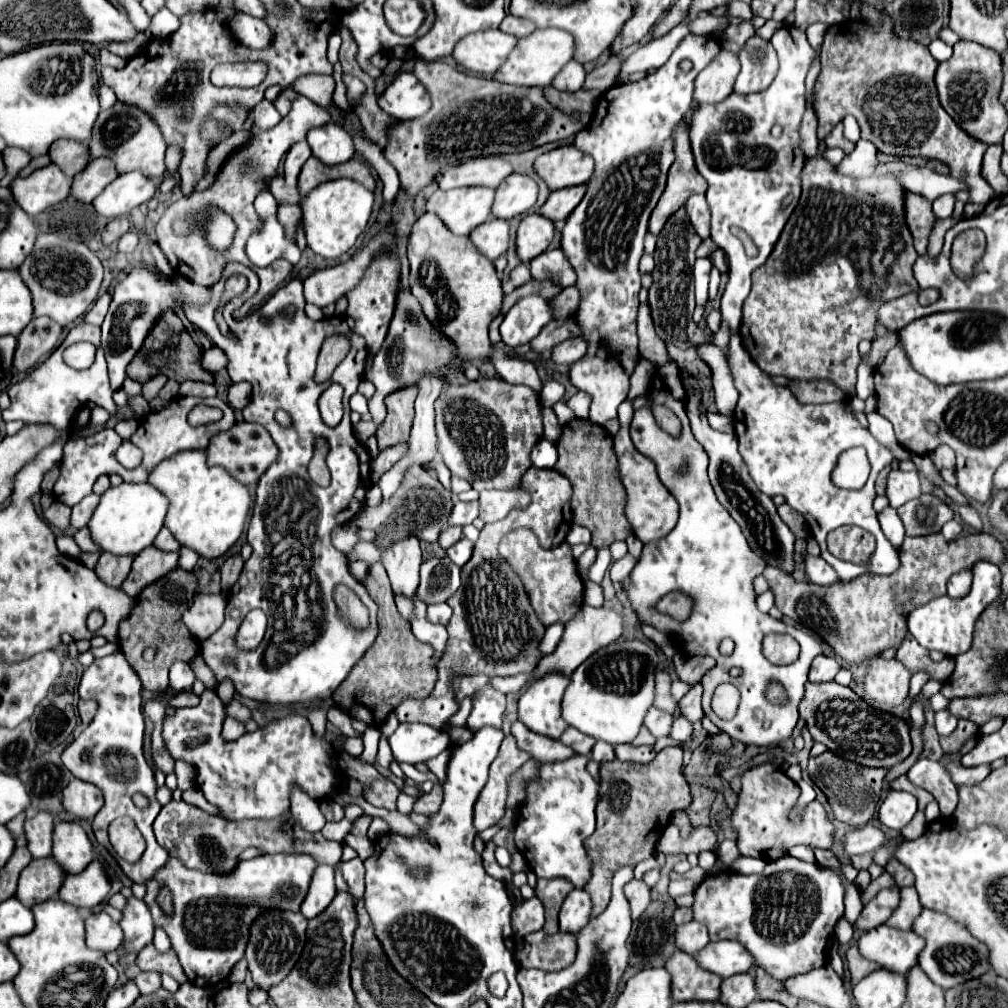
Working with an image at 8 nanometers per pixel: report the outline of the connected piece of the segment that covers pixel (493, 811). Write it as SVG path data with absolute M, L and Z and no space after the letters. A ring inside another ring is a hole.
M505 735L499 755L491 763L489 781L483 787L483 791L479 793L479 799L475 801L473 825L477 831L493 827L505 815L509 779L513 777L513 773L517 773L521 769L521 765L527 759L531 759L531 755L517 747L515 737Z

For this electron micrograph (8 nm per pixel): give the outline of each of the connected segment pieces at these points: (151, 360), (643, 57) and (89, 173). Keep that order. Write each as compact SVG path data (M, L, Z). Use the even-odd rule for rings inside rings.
M167 309L153 325L153 329L149 331L147 339L143 341L141 349L137 351L137 355L133 357L133 361L127 365L127 377L131 377L133 381L139 383L147 383L151 377L155 377L157 373L165 373L169 379L175 379L179 383L193 379L193 381L203 381L203 383L213 383L213 375L207 373L205 369L201 369L201 349L193 343L191 335L187 333L187 329L183 327L181 319Z
M679 23L677 27L673 27L667 35L649 41L647 45L639 47L635 53L629 55L627 63L621 67L621 71L617 76L615 84L621 83L621 79L628 73L635 71L649 71L649 69L657 69L663 67L667 63L667 59L671 57L671 51L675 49L675 45L679 45L679 39L683 39L689 33L685 23Z
M97 157L73 177L71 195L81 203L91 203L111 181L117 179L117 167L111 157Z

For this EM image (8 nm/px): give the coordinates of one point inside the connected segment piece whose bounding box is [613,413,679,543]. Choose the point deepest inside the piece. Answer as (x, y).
(652, 511)

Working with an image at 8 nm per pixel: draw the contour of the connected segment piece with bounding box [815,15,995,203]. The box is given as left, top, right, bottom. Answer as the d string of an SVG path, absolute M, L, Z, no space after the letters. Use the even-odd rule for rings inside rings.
M885 15L877 31L865 21L851 19L827 29L821 49L821 75L815 83L819 141L823 141L845 115L853 115L859 121L861 137L871 141L881 153L937 159L951 169L951 177L967 185L969 203L989 203L995 191L981 175L987 145L971 139L939 105L933 83L939 61L933 59L921 43L895 39L887 23L891 21Z

